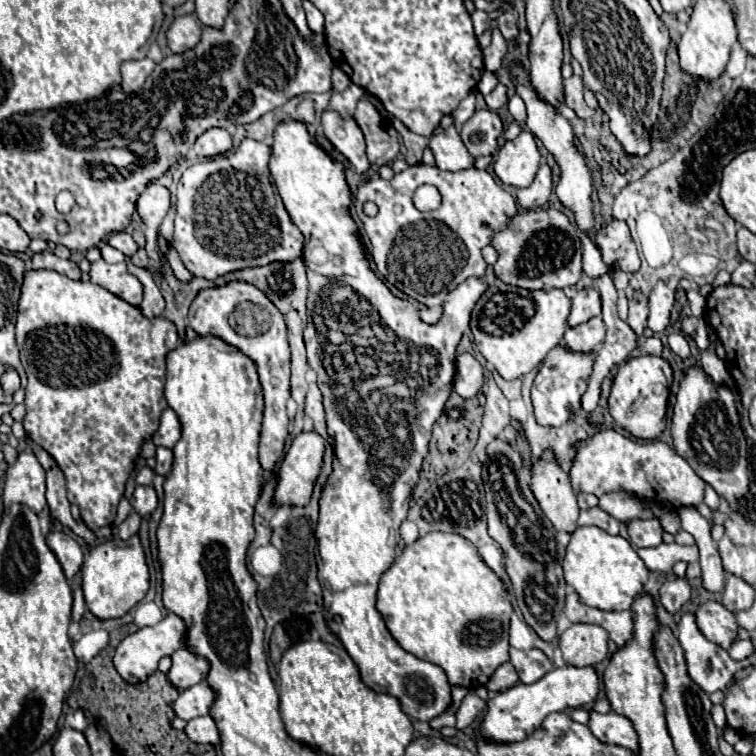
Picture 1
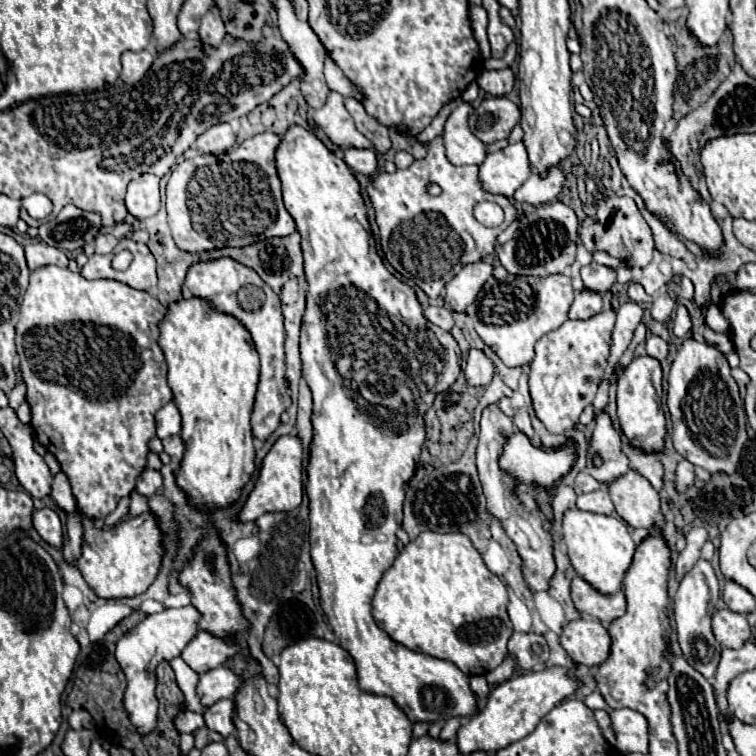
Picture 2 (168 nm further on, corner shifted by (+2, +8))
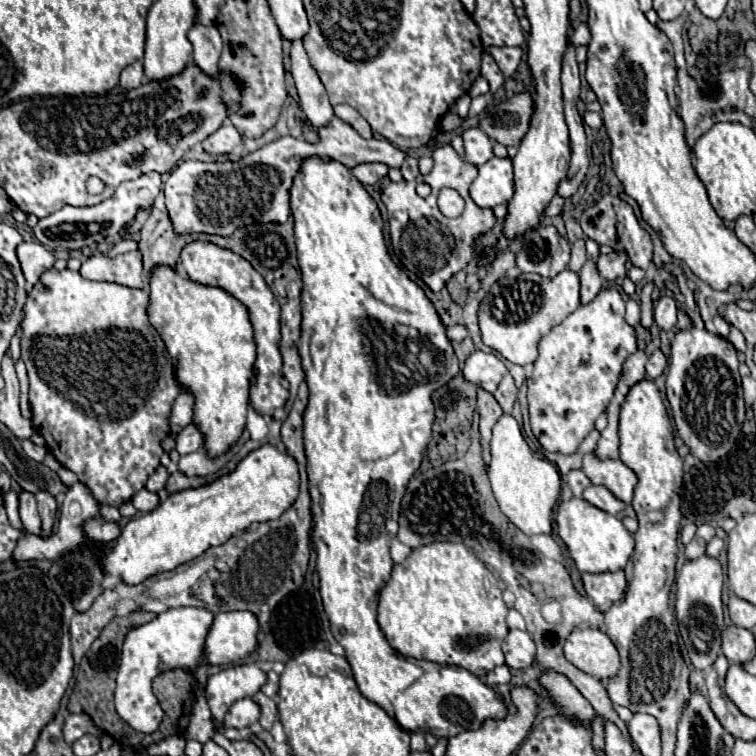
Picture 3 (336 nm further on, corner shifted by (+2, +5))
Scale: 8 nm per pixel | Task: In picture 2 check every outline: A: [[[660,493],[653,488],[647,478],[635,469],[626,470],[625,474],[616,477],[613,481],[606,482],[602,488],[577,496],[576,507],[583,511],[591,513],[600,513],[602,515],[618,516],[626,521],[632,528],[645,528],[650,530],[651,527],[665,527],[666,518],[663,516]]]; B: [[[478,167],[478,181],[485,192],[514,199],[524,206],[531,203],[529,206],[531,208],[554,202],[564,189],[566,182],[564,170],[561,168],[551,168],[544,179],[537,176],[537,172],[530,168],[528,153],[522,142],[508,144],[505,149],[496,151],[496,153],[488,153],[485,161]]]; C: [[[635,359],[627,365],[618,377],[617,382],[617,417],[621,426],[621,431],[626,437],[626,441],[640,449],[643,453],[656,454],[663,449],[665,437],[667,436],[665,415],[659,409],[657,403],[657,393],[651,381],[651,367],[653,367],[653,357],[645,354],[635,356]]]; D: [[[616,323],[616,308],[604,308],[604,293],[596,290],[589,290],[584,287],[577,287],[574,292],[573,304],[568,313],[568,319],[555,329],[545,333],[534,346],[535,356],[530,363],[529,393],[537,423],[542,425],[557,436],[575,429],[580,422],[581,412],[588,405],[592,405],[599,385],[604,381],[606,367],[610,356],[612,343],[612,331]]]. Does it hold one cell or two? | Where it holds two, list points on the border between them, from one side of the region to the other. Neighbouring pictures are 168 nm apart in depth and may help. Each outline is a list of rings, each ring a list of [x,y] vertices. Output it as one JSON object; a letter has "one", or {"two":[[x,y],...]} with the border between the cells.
{"A":{"two":[[603,486],[610,496],[617,514]]},"B":{"two":[[533,171],[514,191],[512,198]]},"C":"one","D":{"two":[[603,307],[591,316],[568,319]]}}

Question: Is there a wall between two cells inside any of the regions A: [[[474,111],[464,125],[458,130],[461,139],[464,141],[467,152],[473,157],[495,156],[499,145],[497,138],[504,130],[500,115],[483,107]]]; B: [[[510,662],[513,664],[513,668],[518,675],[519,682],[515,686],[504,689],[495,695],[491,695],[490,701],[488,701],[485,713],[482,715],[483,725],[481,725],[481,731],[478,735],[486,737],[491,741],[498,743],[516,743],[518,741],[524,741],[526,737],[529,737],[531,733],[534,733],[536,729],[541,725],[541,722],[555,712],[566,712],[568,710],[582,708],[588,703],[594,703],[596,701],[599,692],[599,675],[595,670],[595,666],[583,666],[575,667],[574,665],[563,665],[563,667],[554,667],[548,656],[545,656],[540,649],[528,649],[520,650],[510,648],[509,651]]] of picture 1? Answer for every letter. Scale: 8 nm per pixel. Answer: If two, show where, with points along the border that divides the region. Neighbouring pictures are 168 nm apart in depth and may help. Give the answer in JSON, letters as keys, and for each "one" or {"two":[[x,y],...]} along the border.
{"A":"one","B":{"two":[[554,668],[551,668],[534,682],[519,682]]}}

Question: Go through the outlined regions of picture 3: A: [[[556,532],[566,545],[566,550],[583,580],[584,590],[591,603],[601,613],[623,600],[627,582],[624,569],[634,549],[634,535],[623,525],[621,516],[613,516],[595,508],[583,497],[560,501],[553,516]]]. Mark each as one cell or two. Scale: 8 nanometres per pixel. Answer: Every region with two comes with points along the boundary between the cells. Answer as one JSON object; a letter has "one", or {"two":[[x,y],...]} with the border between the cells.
{"A":{"two":[[623,570],[597,573],[584,572],[581,575]]}}

